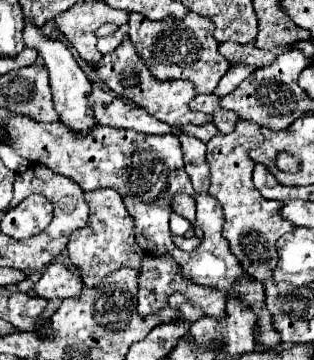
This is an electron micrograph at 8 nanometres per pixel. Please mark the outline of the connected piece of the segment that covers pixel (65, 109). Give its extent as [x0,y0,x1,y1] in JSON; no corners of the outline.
[23,20,97,132]

